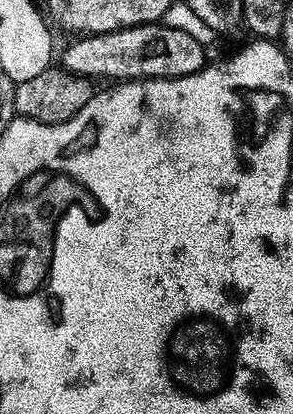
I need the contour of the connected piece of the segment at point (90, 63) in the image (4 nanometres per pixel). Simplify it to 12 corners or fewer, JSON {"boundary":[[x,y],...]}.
{"boundary":[[164,23],[94,33],[60,68],[109,83],[182,77],[199,39]]}

